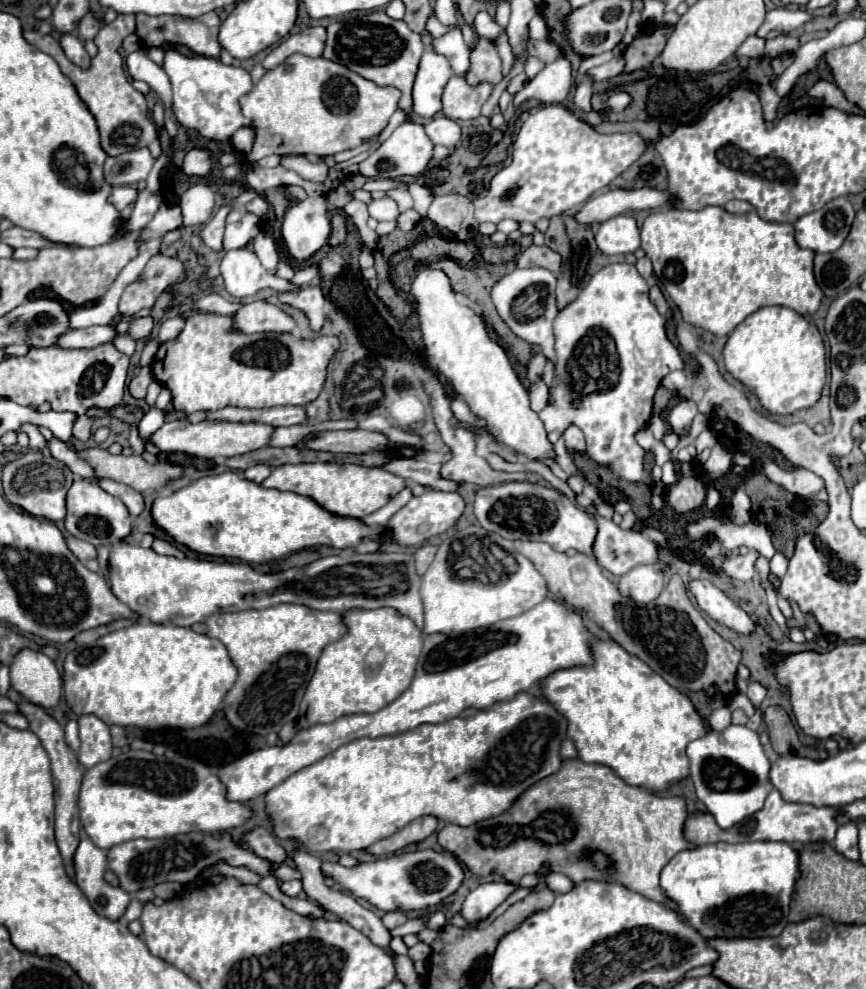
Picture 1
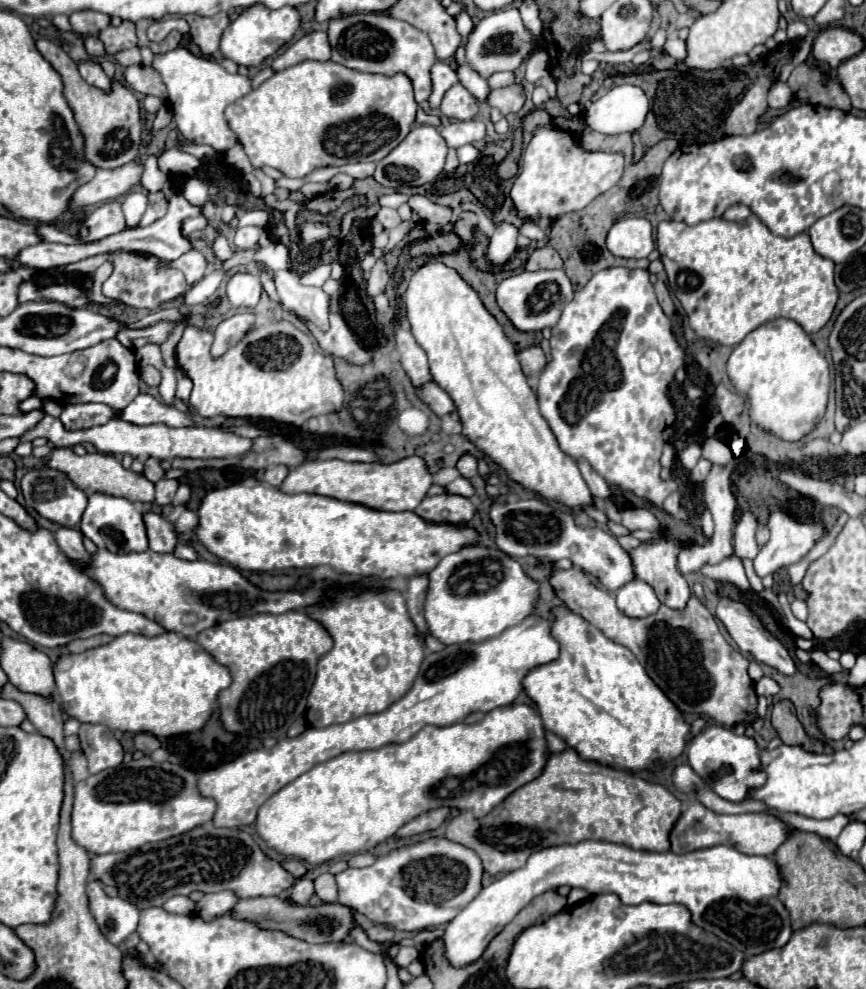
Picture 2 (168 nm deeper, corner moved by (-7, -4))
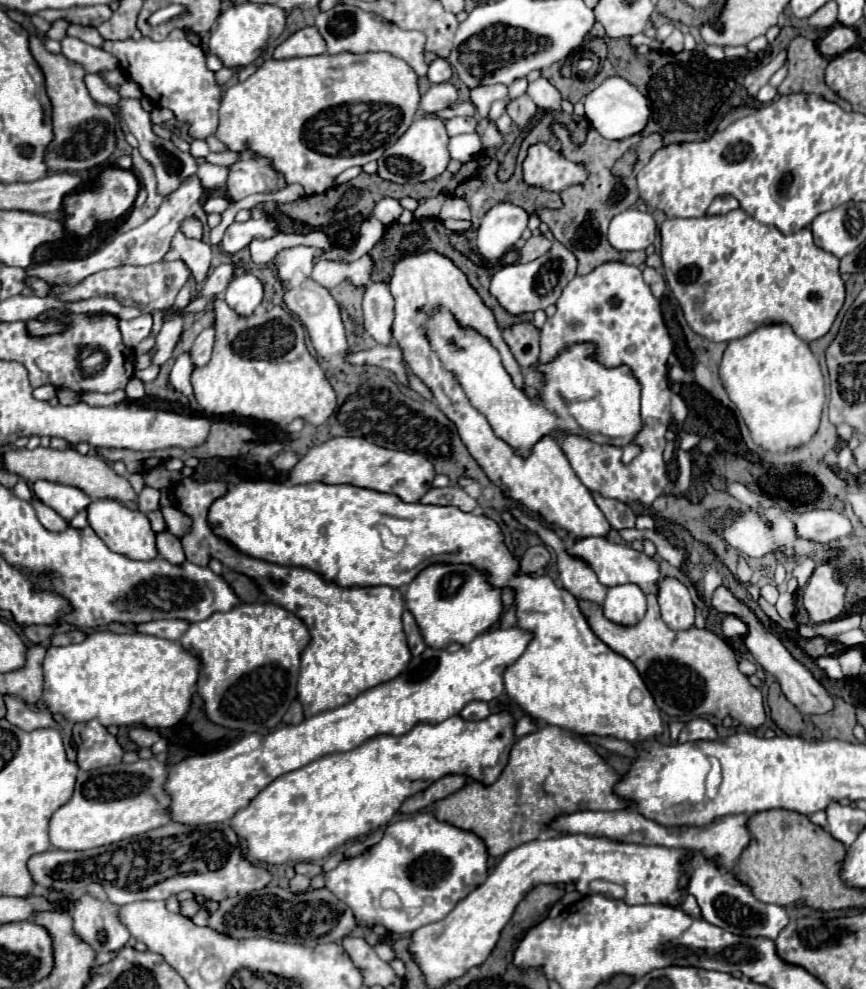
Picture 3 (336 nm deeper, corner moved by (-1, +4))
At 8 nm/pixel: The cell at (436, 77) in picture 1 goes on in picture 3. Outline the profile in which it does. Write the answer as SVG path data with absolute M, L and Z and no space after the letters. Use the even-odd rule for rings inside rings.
M438 58L436 62L432 62L430 68L428 68L428 80L430 80L432 84L448 82L448 80L452 78L452 74L454 74L452 66L450 66L446 60L442 60L442 58Z

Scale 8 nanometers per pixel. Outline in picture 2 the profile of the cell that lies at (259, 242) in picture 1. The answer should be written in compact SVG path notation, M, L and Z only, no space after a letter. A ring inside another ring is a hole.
M276 270L274 282L286 308L294 310L302 318L316 322L322 330L328 328L328 296L320 288L298 284L298 278L290 270Z

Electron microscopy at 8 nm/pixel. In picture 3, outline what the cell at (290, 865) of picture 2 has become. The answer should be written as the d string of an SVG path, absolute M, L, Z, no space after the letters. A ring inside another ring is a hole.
M300 862L300 864L296 864L296 874L304 874L308 878L314 878L314 876L322 874L322 866L312 864L312 862Z

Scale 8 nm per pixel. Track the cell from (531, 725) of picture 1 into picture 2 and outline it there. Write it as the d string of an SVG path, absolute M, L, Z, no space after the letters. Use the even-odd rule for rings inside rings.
M510 704L510 706L502 706L496 708L492 712L488 712L484 716L484 720L476 722L476 724L452 724L452 726L424 726L416 736L412 736L408 742L402 744L386 744L382 748L376 750L360 750L360 752L344 752L328 762L322 762L318 766L314 766L312 770L308 770L306 774L302 774L300 778L296 778L294 782L290 782L288 786L284 786L280 792L276 792L274 796L270 796L258 810L258 818L256 818L256 832L260 834L260 838L274 850L278 850L282 856L292 856L292 858L300 858L306 860L310 864L322 864L340 856L350 856L350 854L358 854L358 852L368 852L372 848L376 848L378 844L382 844L384 840L392 838L400 826L408 824L412 818L418 818L420 814L426 814L428 810L446 806L446 808L456 808L458 812L468 810L474 818L484 818L488 812L492 812L500 802L504 802L504 798L508 798L508 794L516 792L520 786L532 782L532 778L538 778L544 770L544 762L548 762L548 744L546 744L546 728L544 722L538 714L538 710L530 704Z

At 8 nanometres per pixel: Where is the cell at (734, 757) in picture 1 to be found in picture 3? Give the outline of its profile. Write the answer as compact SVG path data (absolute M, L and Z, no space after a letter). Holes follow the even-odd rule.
M696 718L696 720L690 720L680 736L678 736L678 742L688 742L688 740L716 740L718 734L716 734L716 728L706 722L704 718Z

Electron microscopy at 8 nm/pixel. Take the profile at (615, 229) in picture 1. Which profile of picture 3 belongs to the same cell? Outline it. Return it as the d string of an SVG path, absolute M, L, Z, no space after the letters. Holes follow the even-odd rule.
M628 208L610 222L608 240L618 250L646 250L654 238L656 222L648 212Z

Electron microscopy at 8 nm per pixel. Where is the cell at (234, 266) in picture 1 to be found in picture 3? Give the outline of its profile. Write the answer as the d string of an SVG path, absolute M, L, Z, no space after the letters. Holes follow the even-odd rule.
M246 272L230 282L224 300L238 316L250 316L260 306L262 296L262 282L254 274Z

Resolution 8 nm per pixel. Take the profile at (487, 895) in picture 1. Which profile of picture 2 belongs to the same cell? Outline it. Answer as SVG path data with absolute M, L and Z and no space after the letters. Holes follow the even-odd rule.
M586 840L574 846L554 846L544 848L532 854L524 868L508 872L500 880L494 880L490 886L482 888L480 894L446 926L442 940L446 946L446 958L454 966L466 966L480 958L488 942L536 896L546 890L556 890L558 886L570 888L584 888L588 894L604 894L612 892L618 894L624 904L640 904L640 902L656 902L656 904L682 904L690 910L692 922L702 930L716 934L718 938L726 940L728 944L736 946L746 956L762 954L772 948L782 948L790 936L790 914L778 898L782 878L776 860L770 856L748 856L740 854L740 850L732 846L712 846L702 848L686 854L672 854L672 852L638 852L622 844L600 842L600 840Z

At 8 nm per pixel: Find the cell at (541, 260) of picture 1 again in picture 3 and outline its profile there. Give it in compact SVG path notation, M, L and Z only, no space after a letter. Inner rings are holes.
M542 234L540 236L532 236L524 244L524 248L520 250L520 262L530 262L530 260L540 258L542 254L546 254L550 250L550 246L552 246L552 242L546 236L542 236Z

